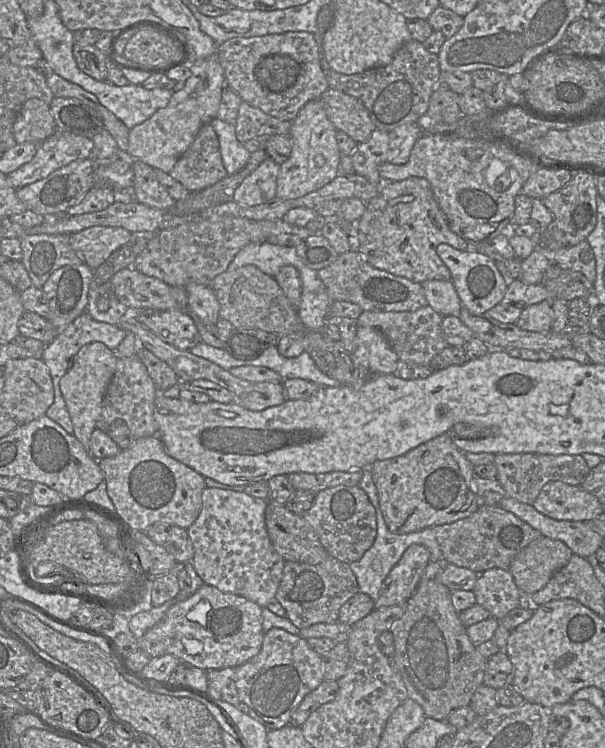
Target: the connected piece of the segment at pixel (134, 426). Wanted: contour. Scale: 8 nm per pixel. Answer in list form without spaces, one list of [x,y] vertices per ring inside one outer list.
[[[137,355],[128,358],[117,357],[114,375],[102,401],[102,410],[97,421],[97,427],[107,432],[110,424],[120,419],[125,421],[136,438],[158,435],[158,425],[154,419],[157,393],[158,389]]]

